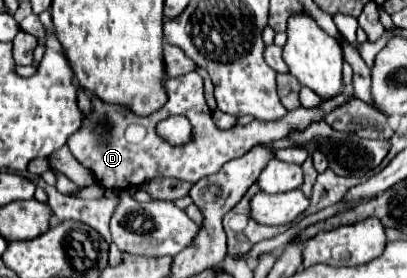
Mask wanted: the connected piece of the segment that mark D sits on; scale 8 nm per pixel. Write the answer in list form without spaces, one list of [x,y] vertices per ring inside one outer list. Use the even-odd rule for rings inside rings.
[[[197,71],[173,79],[165,79],[163,89],[167,93],[167,103],[153,115],[145,115],[145,117],[133,115],[129,107],[105,103],[91,93],[91,111],[83,117],[81,127],[69,137],[67,145],[73,157],[95,175],[99,185],[117,185],[117,189],[127,189],[129,185],[140,186],[153,177],[177,177],[179,181],[197,183],[201,177],[217,173],[227,161],[245,155],[253,145],[283,139],[293,129],[305,129],[309,123],[323,119],[327,111],[347,103],[349,99],[345,93],[341,93],[337,95],[337,99],[331,99],[321,107],[313,107],[313,109],[299,107],[295,111],[289,111],[279,121],[255,119],[245,127],[233,127],[229,131],[221,131],[215,127],[211,119],[211,111],[203,101],[203,79],[199,77]],[[171,115],[185,115],[191,123],[191,139],[185,145],[171,145],[157,133],[157,123]],[[135,121],[139,121],[139,125],[143,125],[147,131],[141,143],[129,143],[125,139],[125,129]]]

